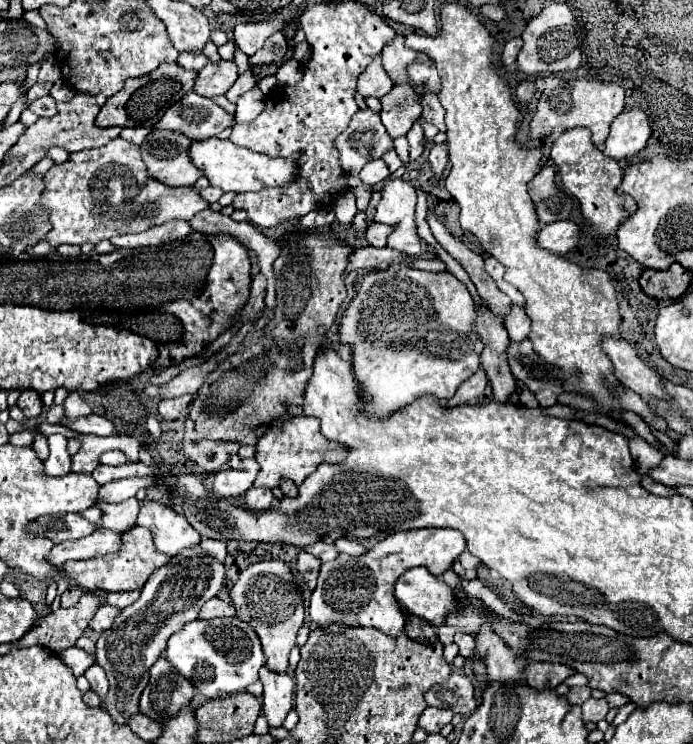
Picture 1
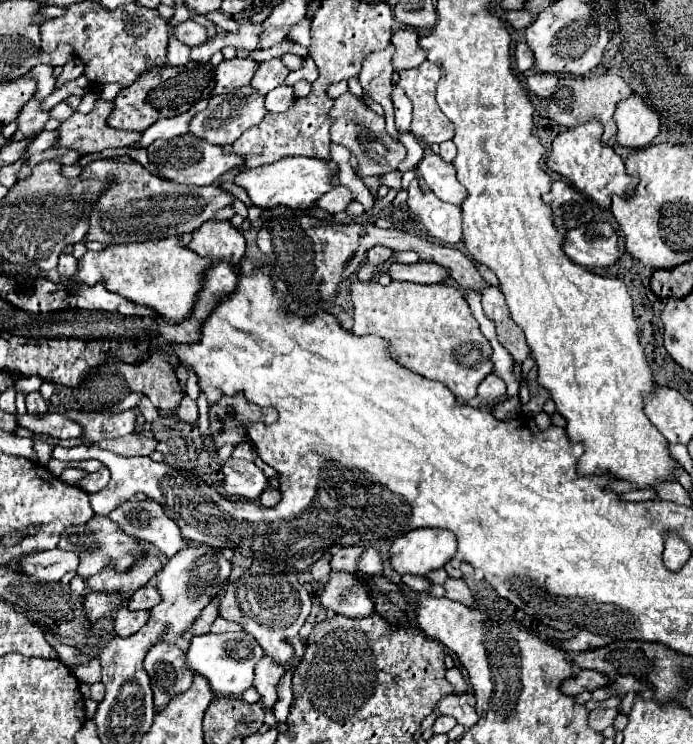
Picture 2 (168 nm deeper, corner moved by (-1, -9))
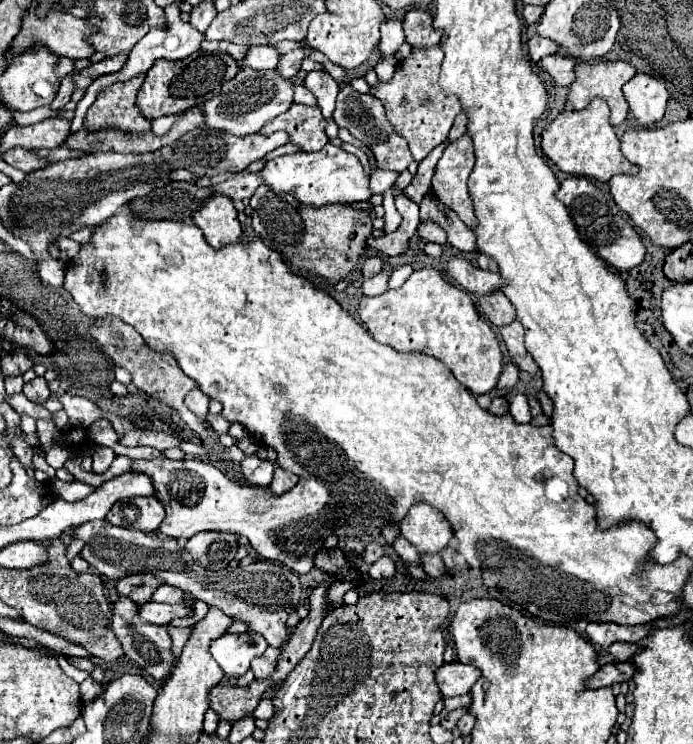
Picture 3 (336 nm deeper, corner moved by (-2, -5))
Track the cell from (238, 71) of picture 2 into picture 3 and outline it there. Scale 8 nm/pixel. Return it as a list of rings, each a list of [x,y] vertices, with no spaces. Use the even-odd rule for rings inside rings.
[[[250,46],[244,62],[240,62],[240,68],[254,68],[254,70],[272,70],[280,62],[280,54],[274,46]]]

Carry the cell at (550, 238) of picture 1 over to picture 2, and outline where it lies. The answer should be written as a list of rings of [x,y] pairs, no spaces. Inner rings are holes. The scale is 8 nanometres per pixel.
[[[591,222],[565,234],[565,256],[579,266],[611,266],[619,260],[619,236],[605,222]]]

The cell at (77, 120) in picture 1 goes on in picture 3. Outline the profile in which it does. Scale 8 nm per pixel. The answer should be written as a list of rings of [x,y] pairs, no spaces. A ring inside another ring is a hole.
[[[138,74],[126,82],[114,82],[104,88],[90,106],[84,126],[92,132],[104,126],[118,126],[126,134],[148,132],[150,120],[144,118],[136,106],[136,96],[144,78],[146,74]]]

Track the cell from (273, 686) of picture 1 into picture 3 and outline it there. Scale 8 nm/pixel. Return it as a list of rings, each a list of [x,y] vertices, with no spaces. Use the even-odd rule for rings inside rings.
[[[266,648],[266,652],[258,658],[252,660],[252,672],[258,680],[266,680],[272,676],[272,672],[276,670],[276,660],[278,660],[280,650],[278,648]]]

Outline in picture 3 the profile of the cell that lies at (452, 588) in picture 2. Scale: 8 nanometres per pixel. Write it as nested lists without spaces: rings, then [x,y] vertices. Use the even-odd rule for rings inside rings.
[[[420,554],[420,566],[430,578],[440,578],[446,574],[446,566],[440,558],[440,554]]]

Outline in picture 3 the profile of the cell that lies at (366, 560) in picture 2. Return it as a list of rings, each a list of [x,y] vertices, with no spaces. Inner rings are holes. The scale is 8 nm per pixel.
[[[384,556],[384,558],[380,558],[378,562],[374,562],[372,566],[370,566],[370,572],[368,572],[374,580],[380,580],[380,578],[394,578],[396,574],[398,574],[398,570],[396,570],[396,562],[392,560],[392,558],[388,558],[388,556]]]

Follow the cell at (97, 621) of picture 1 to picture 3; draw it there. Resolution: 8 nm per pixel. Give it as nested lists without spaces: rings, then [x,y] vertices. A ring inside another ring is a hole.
[[[148,602],[140,608],[140,618],[150,624],[158,624],[158,626],[168,626],[170,620],[186,618],[186,616],[188,616],[188,606],[184,606],[184,604]]]

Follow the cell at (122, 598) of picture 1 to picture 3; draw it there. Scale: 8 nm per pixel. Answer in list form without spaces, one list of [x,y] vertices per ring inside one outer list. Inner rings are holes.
[[[164,584],[164,586],[160,586],[160,588],[154,592],[152,602],[178,604],[178,602],[184,602],[184,598],[186,598],[186,592],[184,592],[184,590],[176,588],[176,586],[168,586],[168,584]]]

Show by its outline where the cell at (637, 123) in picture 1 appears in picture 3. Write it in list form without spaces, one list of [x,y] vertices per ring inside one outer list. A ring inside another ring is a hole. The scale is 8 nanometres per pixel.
[[[636,74],[624,84],[624,98],[630,104],[630,114],[638,126],[652,126],[660,122],[668,104],[668,90],[662,78],[650,74]]]

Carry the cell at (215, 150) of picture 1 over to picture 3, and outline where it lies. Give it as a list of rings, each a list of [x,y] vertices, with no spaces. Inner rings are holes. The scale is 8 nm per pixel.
[[[330,142],[318,152],[296,152],[274,158],[260,174],[274,192],[292,192],[298,202],[312,206],[322,206],[330,202],[364,202],[372,196],[368,186],[370,176],[364,172],[360,160]]]

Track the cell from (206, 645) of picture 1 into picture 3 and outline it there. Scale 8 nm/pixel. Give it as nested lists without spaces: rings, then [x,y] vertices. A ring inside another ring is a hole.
[[[246,632],[246,634],[224,634],[212,642],[210,654],[222,666],[226,676],[242,676],[248,668],[252,658],[260,656],[268,648],[262,634]]]

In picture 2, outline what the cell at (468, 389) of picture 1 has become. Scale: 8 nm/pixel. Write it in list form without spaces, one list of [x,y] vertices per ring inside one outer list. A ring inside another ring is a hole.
[[[489,374],[481,384],[479,384],[479,390],[477,390],[477,398],[485,404],[491,404],[493,400],[499,400],[505,396],[505,382],[495,376],[495,374]]]

